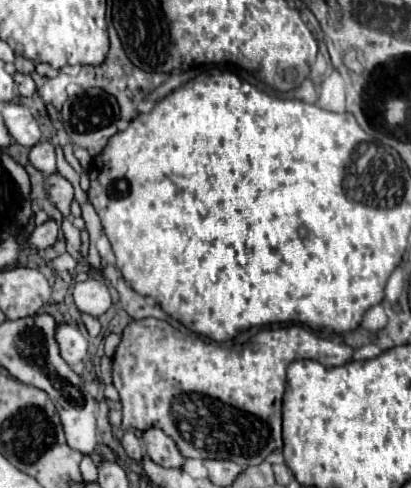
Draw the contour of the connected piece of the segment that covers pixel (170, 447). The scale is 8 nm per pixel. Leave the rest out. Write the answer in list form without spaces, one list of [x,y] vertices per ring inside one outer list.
[[[151,429],[143,433],[143,443],[147,447],[147,455],[161,467],[181,469],[185,465],[185,457],[181,455],[175,441],[159,429]]]

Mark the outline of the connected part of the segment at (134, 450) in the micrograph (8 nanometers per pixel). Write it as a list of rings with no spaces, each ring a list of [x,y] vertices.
[[[125,431],[123,437],[121,437],[121,445],[125,449],[125,453],[131,457],[131,459],[141,459],[143,457],[143,451],[141,451],[141,441],[135,437],[135,433],[131,431]]]

